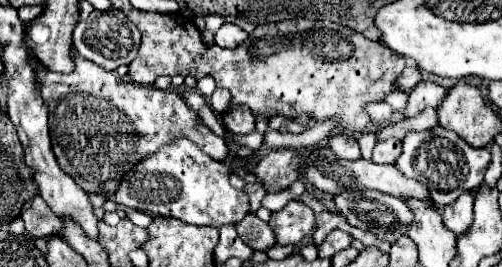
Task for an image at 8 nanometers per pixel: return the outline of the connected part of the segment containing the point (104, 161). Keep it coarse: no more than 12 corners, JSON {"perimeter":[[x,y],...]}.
{"perimeter":[[32,56],[56,160],[88,194],[178,138],[226,142],[176,92]]}

